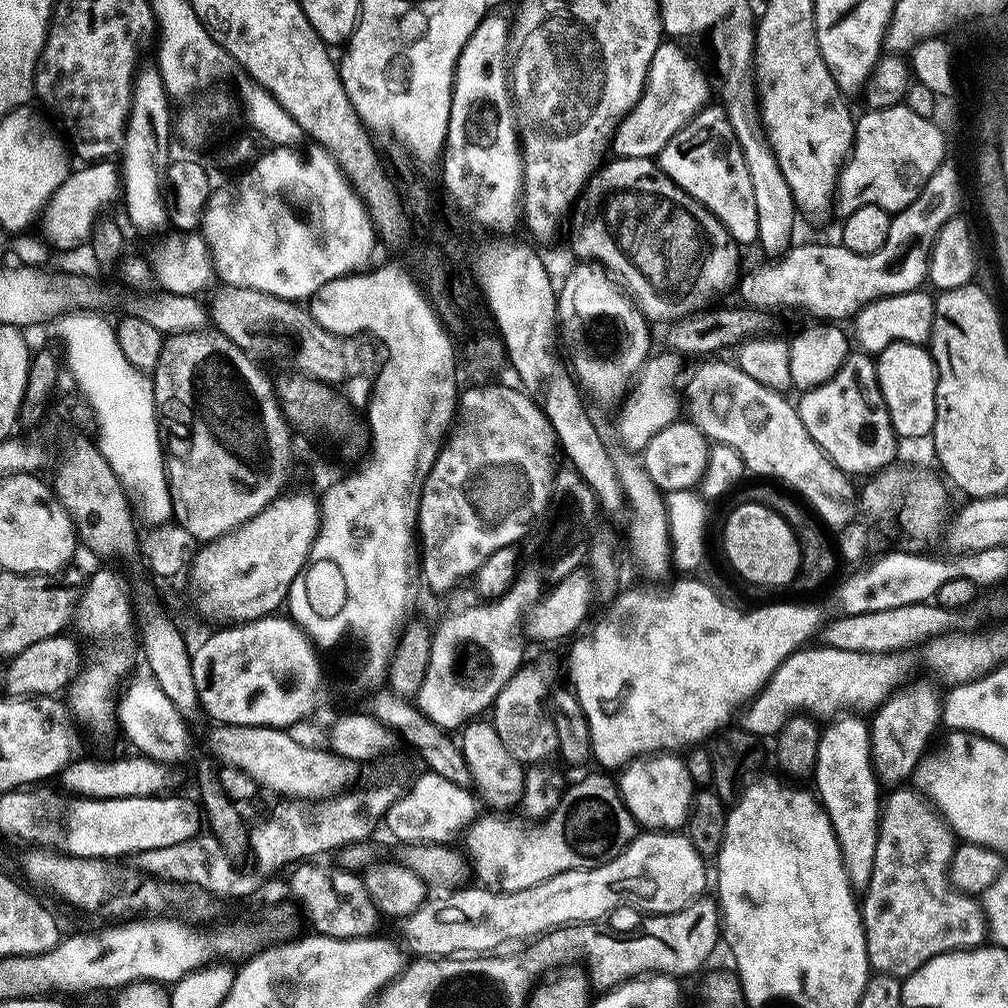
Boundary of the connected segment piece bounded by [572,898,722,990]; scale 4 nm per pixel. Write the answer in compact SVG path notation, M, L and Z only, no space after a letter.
M708 899L695 900L681 912L665 914L658 936L648 936L648 932L636 932L636 936L572 936L572 948L576 948L576 952L588 952L588 960L583 967L591 987L611 990L625 980L645 974L681 978L695 968L703 969L704 959L715 950L716 940L718 944L722 936L721 909L715 899Z

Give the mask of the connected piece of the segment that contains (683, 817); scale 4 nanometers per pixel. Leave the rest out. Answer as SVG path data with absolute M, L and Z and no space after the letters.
M652 754L633 760L619 773L620 796L641 829L676 832L687 825L694 799L694 785L687 763L680 758L676 754Z

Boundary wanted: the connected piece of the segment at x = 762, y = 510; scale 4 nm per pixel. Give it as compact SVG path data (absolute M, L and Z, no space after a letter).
M736 504L724 524L724 552L732 563L732 568L744 580L752 584L765 584L768 588L780 588L783 584L791 585L800 570L800 547L794 530L774 510L761 504Z

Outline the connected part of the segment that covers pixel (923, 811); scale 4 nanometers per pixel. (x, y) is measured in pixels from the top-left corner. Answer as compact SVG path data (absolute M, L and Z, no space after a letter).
M900 786L889 792L892 793L883 797L880 810L874 870L862 892L862 923L869 965L876 972L903 978L917 972L936 956L981 947L986 940L986 921L983 907L973 897L956 891L948 883L948 863L952 861L952 852L958 844L943 816L915 787Z

